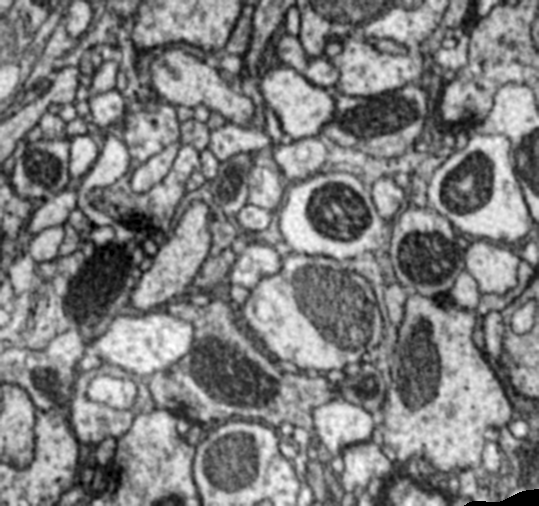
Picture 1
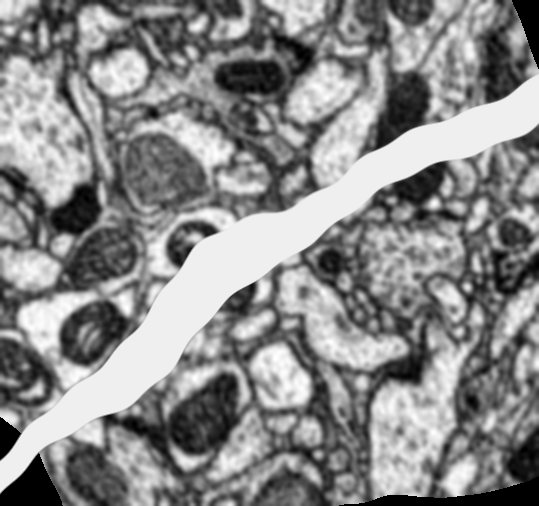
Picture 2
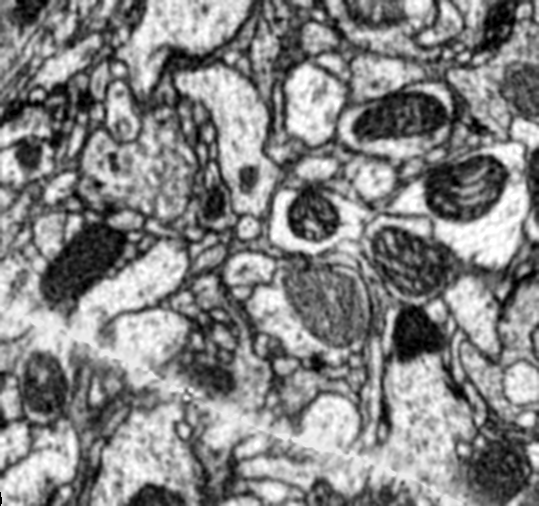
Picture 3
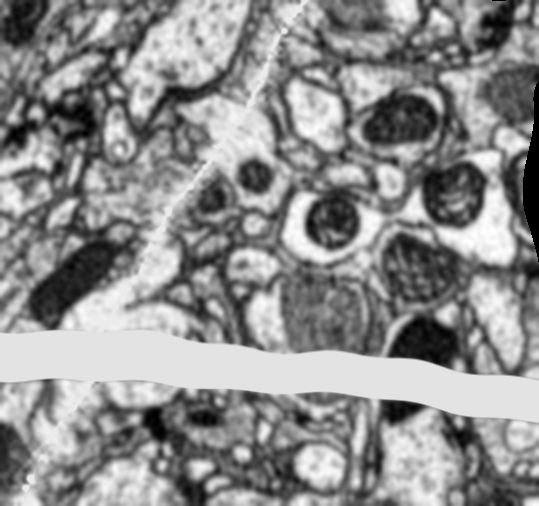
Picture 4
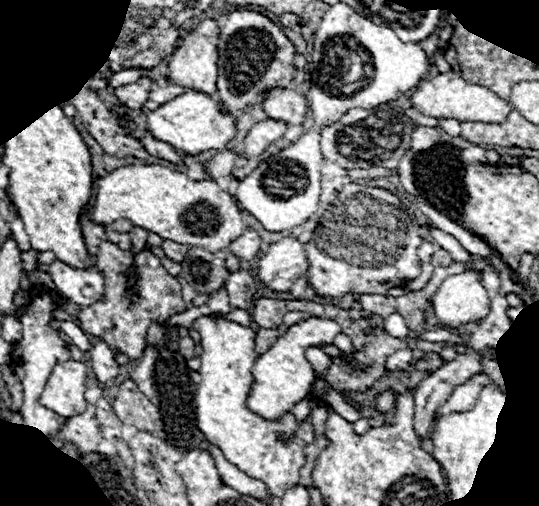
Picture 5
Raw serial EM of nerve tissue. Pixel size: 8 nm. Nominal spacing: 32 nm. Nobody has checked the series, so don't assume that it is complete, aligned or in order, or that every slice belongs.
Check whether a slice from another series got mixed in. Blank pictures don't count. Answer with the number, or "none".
none

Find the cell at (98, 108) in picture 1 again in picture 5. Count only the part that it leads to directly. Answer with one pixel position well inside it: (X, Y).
(70, 281)

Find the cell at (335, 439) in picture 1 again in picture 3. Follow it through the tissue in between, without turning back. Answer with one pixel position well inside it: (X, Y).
(331, 421)

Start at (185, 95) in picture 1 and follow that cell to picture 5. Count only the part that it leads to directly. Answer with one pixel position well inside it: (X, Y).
(166, 201)

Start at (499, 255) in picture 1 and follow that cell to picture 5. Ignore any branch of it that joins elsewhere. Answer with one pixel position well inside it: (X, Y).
(449, 95)

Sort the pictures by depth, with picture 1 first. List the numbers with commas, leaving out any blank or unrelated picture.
1, 2, 3, 4, 5

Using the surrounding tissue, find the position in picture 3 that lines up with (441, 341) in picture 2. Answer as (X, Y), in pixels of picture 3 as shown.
(138, 68)

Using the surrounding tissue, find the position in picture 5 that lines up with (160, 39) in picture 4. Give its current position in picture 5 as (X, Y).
(24, 193)

